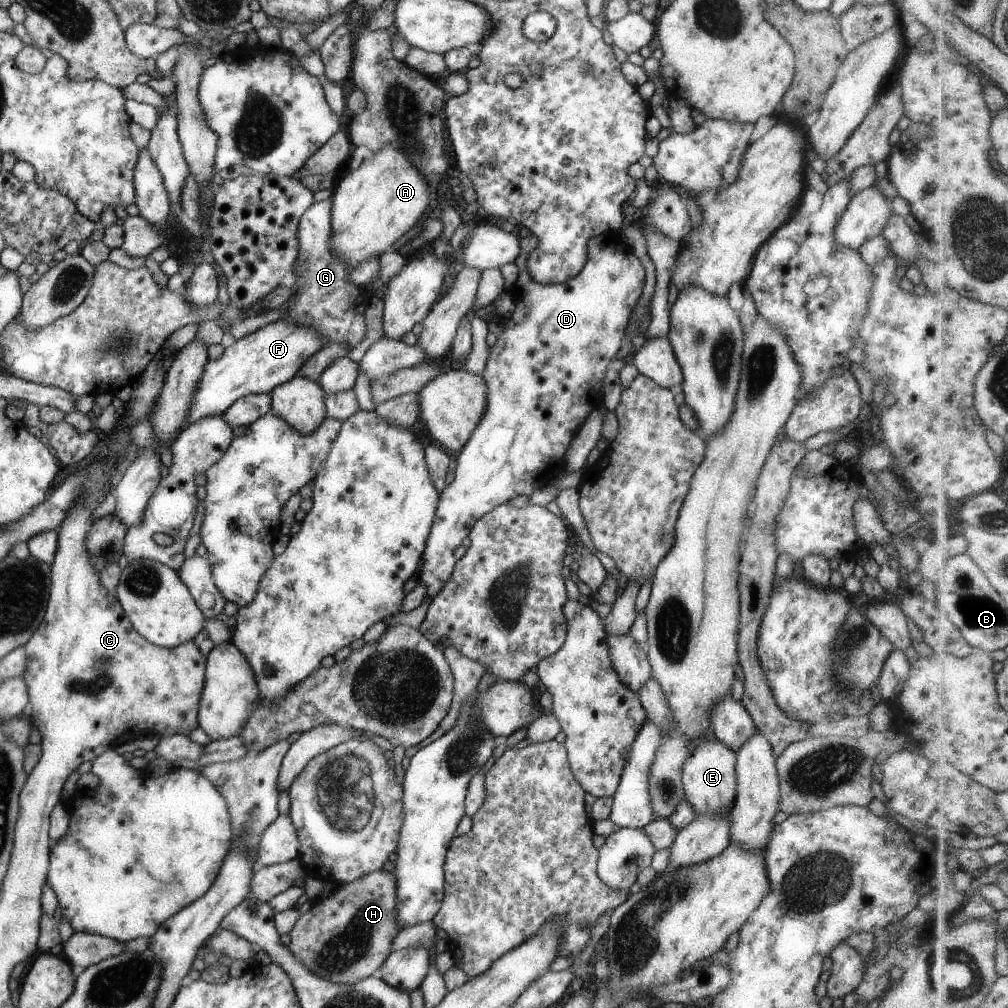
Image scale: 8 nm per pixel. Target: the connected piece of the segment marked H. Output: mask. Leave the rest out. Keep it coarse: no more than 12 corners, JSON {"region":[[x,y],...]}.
{"region":[[383,869],[335,884],[285,935],[319,978],[376,975],[399,932]]}

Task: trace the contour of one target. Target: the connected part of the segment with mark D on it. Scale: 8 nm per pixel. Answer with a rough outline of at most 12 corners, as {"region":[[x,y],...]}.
{"region":[[618,231],[531,280],[481,376],[486,409],[440,490],[417,572],[563,470],[645,280]]}

